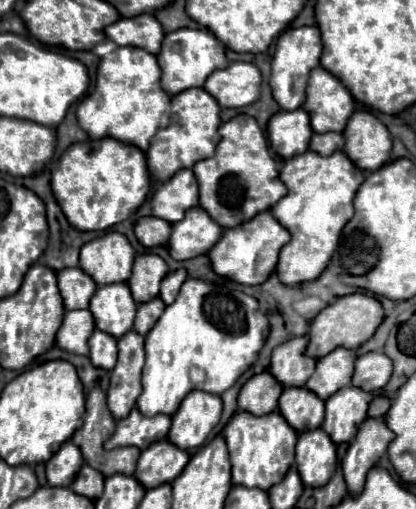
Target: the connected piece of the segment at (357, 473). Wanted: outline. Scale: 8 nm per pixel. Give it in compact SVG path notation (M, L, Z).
M367 417L359 429L355 439L351 441L347 455L341 463L343 475L347 481L347 487L351 493L357 493L361 485L365 485L365 475L367 471L379 461L379 457L387 451L387 445L395 433L387 427L383 419Z

